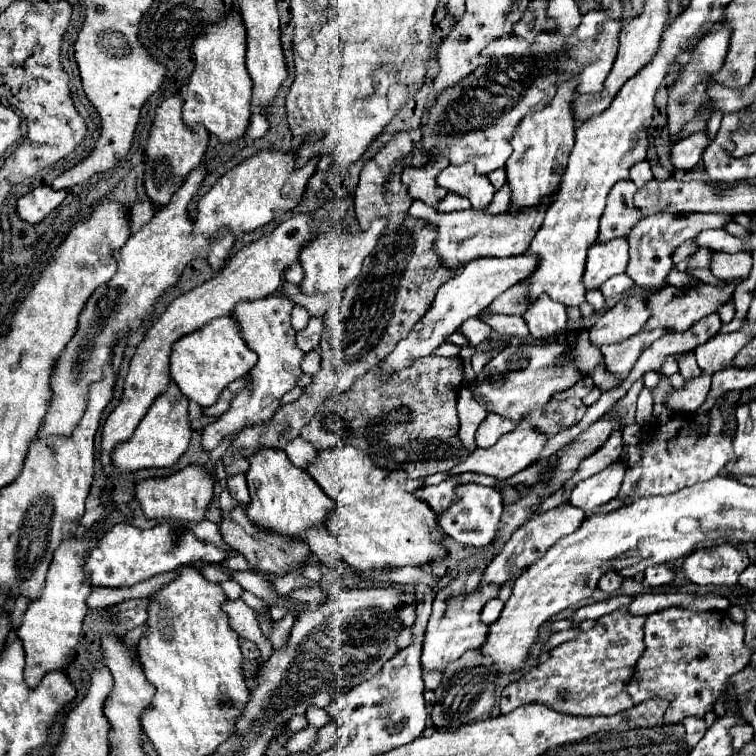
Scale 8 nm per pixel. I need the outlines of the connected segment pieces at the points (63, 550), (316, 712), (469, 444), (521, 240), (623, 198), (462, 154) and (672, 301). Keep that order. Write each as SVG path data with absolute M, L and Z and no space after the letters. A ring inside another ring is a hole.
M71 539L57 549L47 571L45 589L37 601L29 603L23 623L17 629L25 649L25 681L29 687L37 687L51 671L63 671L69 653L79 643L81 625L87 613L87 597L91 595L91 585L85 581L83 561L95 543L97 539Z
M307 709L307 721L311 723L311 725L315 725L315 727L323 727L323 725L327 725L329 723L329 713L327 713L327 709Z
M467 387L459 391L457 411L459 411L459 421L461 421L461 431L459 431L461 441L467 447L467 451L475 451L475 431L479 423L487 417L487 411L481 409L481 405L473 401L473 395Z
M549 197L547 203L543 201L539 205L539 209L525 209L519 215L513 213L513 211L491 215L491 213L473 211L473 209L457 211L457 213L441 213L441 211L437 211L433 207L427 207L421 201L413 201L413 205L409 209L409 215L413 219L423 219L423 221L435 225L437 239L433 243L433 251L437 253L437 257L441 259L441 263L447 269L457 271L463 265L467 265L469 261L479 259L479 257L513 257L513 255L523 255L529 249L537 229L541 227L545 209L547 209L547 205L551 201L553 199ZM497 225L505 225L505 229L499 229Z
M631 179L619 181L607 197L607 207L601 215L599 225L599 239L597 243L607 243L617 237L629 237L637 221L643 217L643 213L633 205L633 197L637 193L637 187Z
M591 9L583 15L581 23L571 35L557 35L557 33L539 33L533 43L525 41L523 37L509 35L503 39L497 39L495 45L489 47L491 63L475 69L471 77L465 77L465 81L459 81L457 85L445 89L437 95L437 101L429 107L427 115L423 115L423 125L419 127L421 137L413 141L411 153L401 159L403 167L419 165L427 161L427 157L441 157L447 155L451 165L463 165L473 163L475 171L479 175L487 175L495 171L497 167L503 167L505 161L511 155L511 137L515 133L515 127L519 121L537 109L543 109L555 95L557 87L571 77L577 77L579 83L575 87L577 93L597 93L603 89L603 81L607 79L611 65L615 61L617 49L619 49L619 33L625 25L625 19L611 19L607 9Z
M731 281L731 283L727 283L725 289L715 289L715 287L709 287L709 285L701 285L699 291L693 291L693 289L691 289L691 291L681 291L681 289L675 289L675 287L671 287L671 285L667 285L667 287L659 289L657 293L653 293L653 295L649 297L647 309L651 311L651 317L647 319L647 323L645 323L643 329L665 327L665 329L669 329L669 331L673 331L673 333L687 331L695 321L703 319L703 317L709 315L709 313L715 313L721 303L729 301L731 295L733 295L733 291L735 291L735 285L737 285L737 283L739 283L739 281Z

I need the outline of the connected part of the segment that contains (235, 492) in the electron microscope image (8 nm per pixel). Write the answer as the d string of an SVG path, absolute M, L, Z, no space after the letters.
M237 474L235 477L227 475L227 487L231 496L241 504L249 504L251 501L245 474Z

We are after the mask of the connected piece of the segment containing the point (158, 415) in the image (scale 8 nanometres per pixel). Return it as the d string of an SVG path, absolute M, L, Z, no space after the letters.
M171 381L165 393L157 397L157 401L151 405L135 433L125 441L119 443L113 449L113 469L119 475L129 475L139 469L163 469L163 467L173 467L179 457L187 451L189 441L191 441L191 427L189 427L189 417L187 417L187 397L179 391L179 387Z

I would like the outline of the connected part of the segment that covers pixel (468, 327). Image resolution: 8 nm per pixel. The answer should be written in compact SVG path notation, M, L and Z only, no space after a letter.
M475 317L469 319L469 321L465 321L465 323L461 325L461 333L469 339L471 346L477 346L482 341L485 341L485 339L491 335L491 331L493 331L493 329L491 329L487 323L479 323Z

